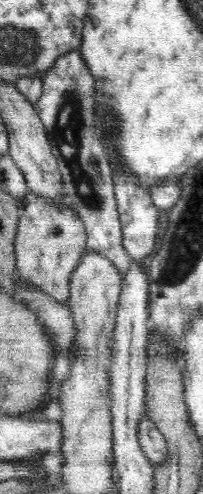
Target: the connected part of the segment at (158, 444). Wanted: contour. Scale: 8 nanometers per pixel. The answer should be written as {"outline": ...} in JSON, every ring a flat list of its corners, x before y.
{"outline":[[142,416,139,421,139,442,154,468,161,468,168,461,168,446,161,430,147,416]]}

